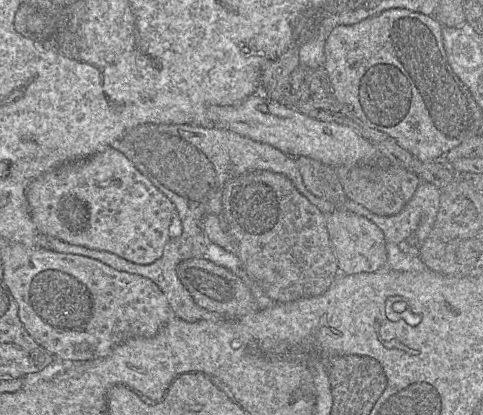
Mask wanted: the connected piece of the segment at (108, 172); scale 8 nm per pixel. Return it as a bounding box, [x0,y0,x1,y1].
[27,147,173,264]

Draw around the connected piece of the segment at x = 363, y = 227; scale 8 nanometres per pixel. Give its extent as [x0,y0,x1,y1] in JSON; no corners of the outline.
[325,210,387,274]

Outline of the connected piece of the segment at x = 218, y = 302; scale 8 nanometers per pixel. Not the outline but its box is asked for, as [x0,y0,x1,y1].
[176,258,258,320]

